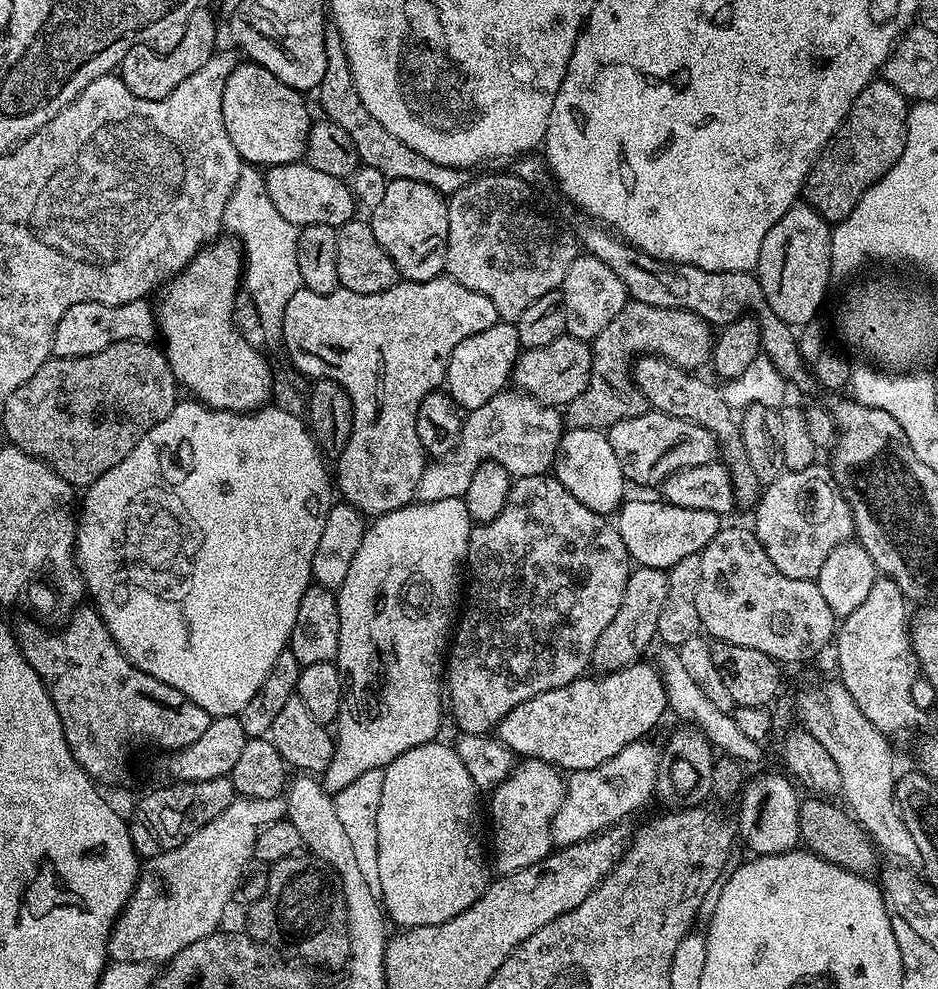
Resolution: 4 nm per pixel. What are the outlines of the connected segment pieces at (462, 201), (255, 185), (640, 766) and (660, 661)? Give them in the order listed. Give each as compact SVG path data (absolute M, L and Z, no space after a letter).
M505 174L469 179L462 190L447 197L447 275L466 286L466 290L486 294L506 324L520 320L526 314L526 306L538 302L542 294L557 291L578 255L576 237L543 216L532 196L533 189L524 180Z
M241 163L238 182L230 194L230 202L226 202L224 211L224 228L227 229L235 239L240 241L240 246L244 254L244 274L242 277L242 288L252 299L252 304L256 307L256 316L260 319L260 328L270 339L279 341L284 334L284 319L286 318L286 306L294 294L302 286L300 275L298 274L298 229L282 214L278 214L278 209L274 207L274 202L270 202L270 194L266 194L266 182L264 172L257 165Z
M647 739L635 740L626 750L618 750L614 758L602 762L602 766L594 766L590 770L578 770L567 777L564 789L564 801L552 823L552 843L561 848L589 840L604 832L612 825L627 821L631 812L636 812L649 799L653 799L656 791L656 775L660 769L660 752Z
M664 646L659 650L661 652L657 654L656 660L654 659L654 664L660 669L660 677L664 680L671 715L681 716L681 721L687 722L689 725L696 725L704 732L704 736L717 753L739 760L745 766L758 763L764 756L763 747L765 745L744 734L738 728L732 712L718 710L718 706L714 706L714 702L710 702L710 698L706 698L706 690L702 690L702 686L698 686L698 682L694 682L694 678L690 678L680 653L675 647Z

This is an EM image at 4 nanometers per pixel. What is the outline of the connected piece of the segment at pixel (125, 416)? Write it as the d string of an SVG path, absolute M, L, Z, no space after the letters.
M142 340L114 342L106 346L106 350L98 350L98 354L48 359L30 382L18 386L10 398L3 400L4 432L15 447L46 461L67 484L84 490L102 478L106 470L118 466L118 462L138 446L140 439L174 410L178 402L176 392L178 385L174 374L155 343Z

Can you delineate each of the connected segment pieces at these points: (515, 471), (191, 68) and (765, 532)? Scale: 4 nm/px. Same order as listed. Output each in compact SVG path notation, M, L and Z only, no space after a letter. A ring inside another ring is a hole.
M519 390L499 392L486 406L467 413L460 426L460 441L450 454L433 459L418 482L416 500L421 504L442 502L442 498L462 498L470 490L474 470L486 460L498 462L513 478L545 475L556 463L559 442L566 431L559 407L543 404Z
M201 6L194 10L194 14L190 14L178 46L174 46L169 52L158 53L145 44L136 44L122 58L118 75L130 90L130 94L138 94L138 98L147 100L161 100L166 98L166 94L182 86L182 82L186 82L190 74L198 74L198 70L202 70L206 62L210 62L217 50L216 16L207 6Z
M823 462L806 466L806 470L793 472L786 470L781 476L774 478L774 482L770 482L761 491L754 515L756 515L754 531L757 538L762 542L770 562L774 562L774 566L782 570L786 578L816 580L830 552L840 544L851 541L856 531L856 519L852 516L852 508L840 493L840 487L836 485L836 480L832 476L831 467Z

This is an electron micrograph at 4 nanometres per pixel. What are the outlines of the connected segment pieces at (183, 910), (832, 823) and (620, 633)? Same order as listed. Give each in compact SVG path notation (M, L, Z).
M283 795L274 798L246 798L237 796L214 822L206 822L202 830L190 834L182 846L169 852L159 853L156 865L145 871L136 881L136 888L128 905L117 918L112 928L112 935L108 938L108 954L116 962L138 962L139 964L159 965L158 962L167 962L178 954L178 950L186 950L198 938L206 938L209 934L221 927L220 919L224 911L233 903L235 888L243 877L248 865L253 863L256 855L256 836L261 828L285 819L286 800Z
M828 798L801 799L798 826L803 847L815 856L821 856L826 862L846 869L847 872L871 873L871 868L876 864L876 856L878 857L878 849L872 843L872 837L851 811L845 810L839 803L832 803L836 802Z
M636 566L629 571L626 590L622 594L622 606L618 606L618 614L610 621L610 626L602 630L598 638L598 646L594 646L591 667L597 673L617 672L626 666L637 663L640 656L652 640L658 636L658 618L662 618L662 610L666 606L668 593L668 574L662 569L650 569Z

